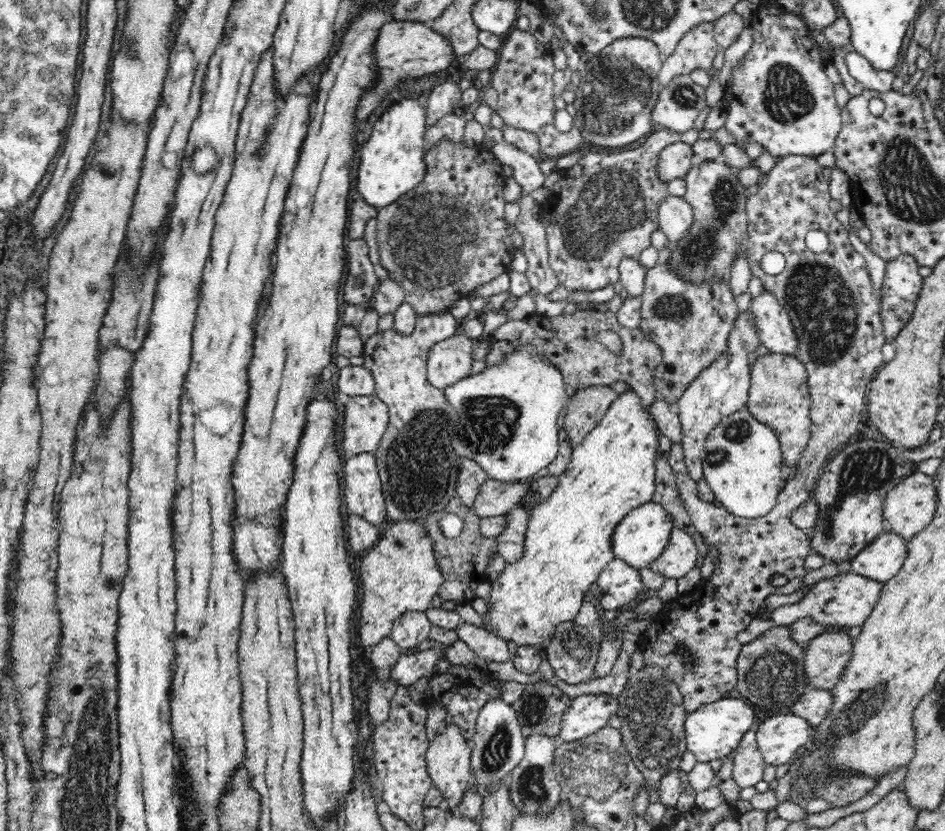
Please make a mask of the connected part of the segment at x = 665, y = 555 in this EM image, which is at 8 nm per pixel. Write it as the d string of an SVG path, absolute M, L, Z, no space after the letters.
M674 527L662 554L649 564L650 570L666 578L682 578L696 567L698 549L689 533Z

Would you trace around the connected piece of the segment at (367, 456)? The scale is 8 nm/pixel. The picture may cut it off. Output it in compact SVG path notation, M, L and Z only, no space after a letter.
M370 452L347 456L342 473L342 494L349 515L361 516L374 526L384 527L387 524L386 503L376 463Z

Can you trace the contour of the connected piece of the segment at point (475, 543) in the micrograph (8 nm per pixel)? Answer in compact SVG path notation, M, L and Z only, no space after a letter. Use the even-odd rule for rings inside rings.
M456 496L448 501L448 504L438 512L428 515L423 521L423 527L427 536L430 536L434 546L435 559L440 567L443 581L437 592L442 601L455 600L458 603L471 602L475 598L475 590L480 582L490 582L484 571L490 556L497 552L497 540L495 537L482 536L479 524L480 517L476 516L472 507L466 506ZM447 514L456 514L463 522L463 529L458 537L448 538L442 535L438 522Z

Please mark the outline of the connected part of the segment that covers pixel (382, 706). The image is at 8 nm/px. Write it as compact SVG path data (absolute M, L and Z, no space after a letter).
M393 678L376 680L371 684L368 696L368 716L375 727L380 727L390 716L390 700L400 685Z

